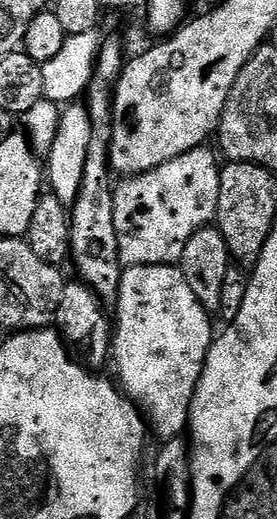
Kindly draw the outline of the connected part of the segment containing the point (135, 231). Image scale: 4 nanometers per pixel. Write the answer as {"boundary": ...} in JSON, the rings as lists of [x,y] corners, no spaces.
{"boundary":[[[207,146],[194,148],[145,174],[128,176],[114,185],[113,226],[117,226],[120,265],[128,268],[158,264],[178,265],[185,254],[185,242],[189,242],[189,238],[193,238],[197,230],[208,227],[214,221],[217,198],[221,194],[221,164],[220,161],[215,161],[216,153],[211,153],[209,149]]]}

